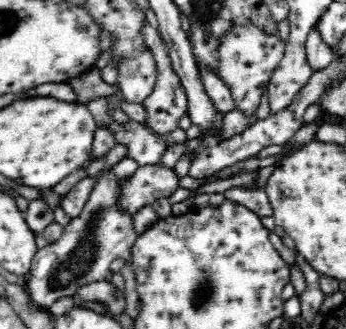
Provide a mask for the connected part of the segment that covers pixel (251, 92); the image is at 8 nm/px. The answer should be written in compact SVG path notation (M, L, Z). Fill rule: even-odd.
M241 25L225 33L217 43L217 74L229 90L239 111L253 115L259 107L261 96L270 82L273 71L285 55L286 44L279 35L267 35L256 25Z

